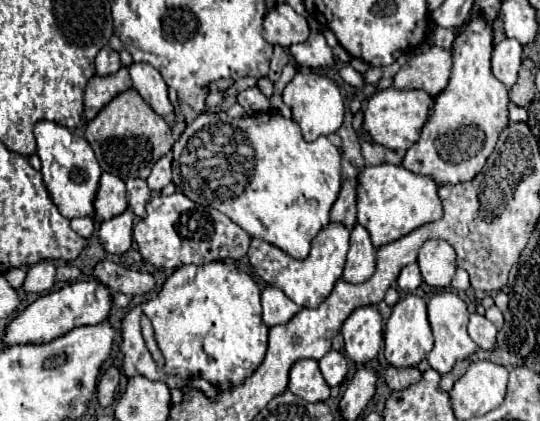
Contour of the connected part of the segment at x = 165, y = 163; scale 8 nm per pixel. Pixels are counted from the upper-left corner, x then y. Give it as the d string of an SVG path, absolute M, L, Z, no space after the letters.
M164 155L164 157L152 167L152 173L150 173L150 177L148 177L146 181L148 181L148 187L150 187L152 191L164 189L164 187L172 181L172 155Z

